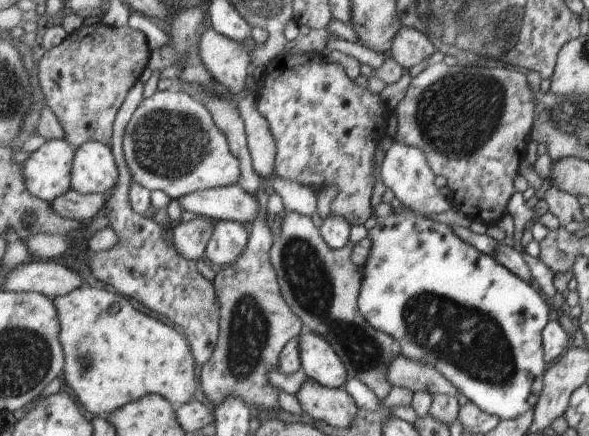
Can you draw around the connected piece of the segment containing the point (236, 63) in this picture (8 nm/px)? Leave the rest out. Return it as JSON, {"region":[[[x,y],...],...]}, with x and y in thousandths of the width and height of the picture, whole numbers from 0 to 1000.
{"region":[[[353,67],[340,78],[334,119],[343,154],[390,220],[416,204],[424,133],[407,99]]]}

